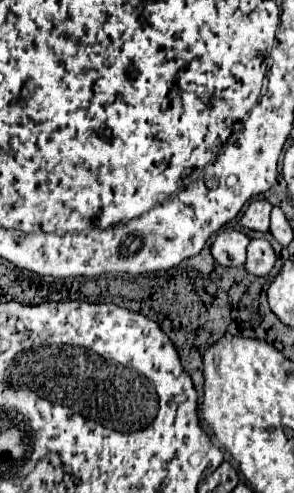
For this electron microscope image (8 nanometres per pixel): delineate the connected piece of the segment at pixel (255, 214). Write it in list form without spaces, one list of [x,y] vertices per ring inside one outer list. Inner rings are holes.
[[[254,200],[246,208],[246,212],[242,214],[240,224],[244,228],[256,230],[256,232],[268,232],[268,228],[270,228],[270,210],[272,210],[272,204],[268,200]]]

